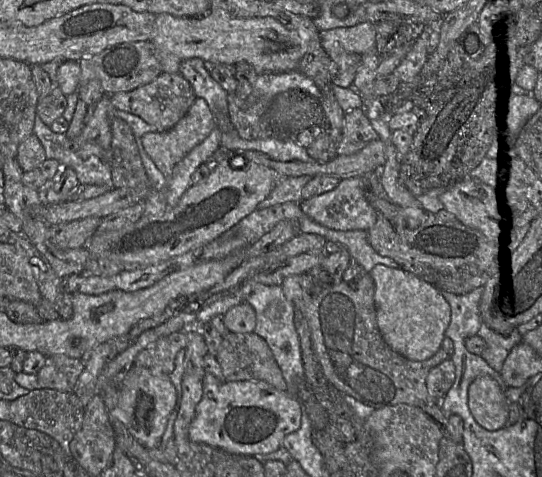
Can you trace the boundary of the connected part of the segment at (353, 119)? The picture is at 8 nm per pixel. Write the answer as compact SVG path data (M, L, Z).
M362 108L353 109L344 115L344 123L336 155L352 155L362 150L369 142L379 139Z

